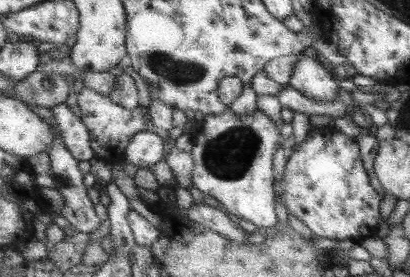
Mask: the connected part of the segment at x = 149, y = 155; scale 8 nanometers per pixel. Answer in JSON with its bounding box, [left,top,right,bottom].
[126,130,164,168]

